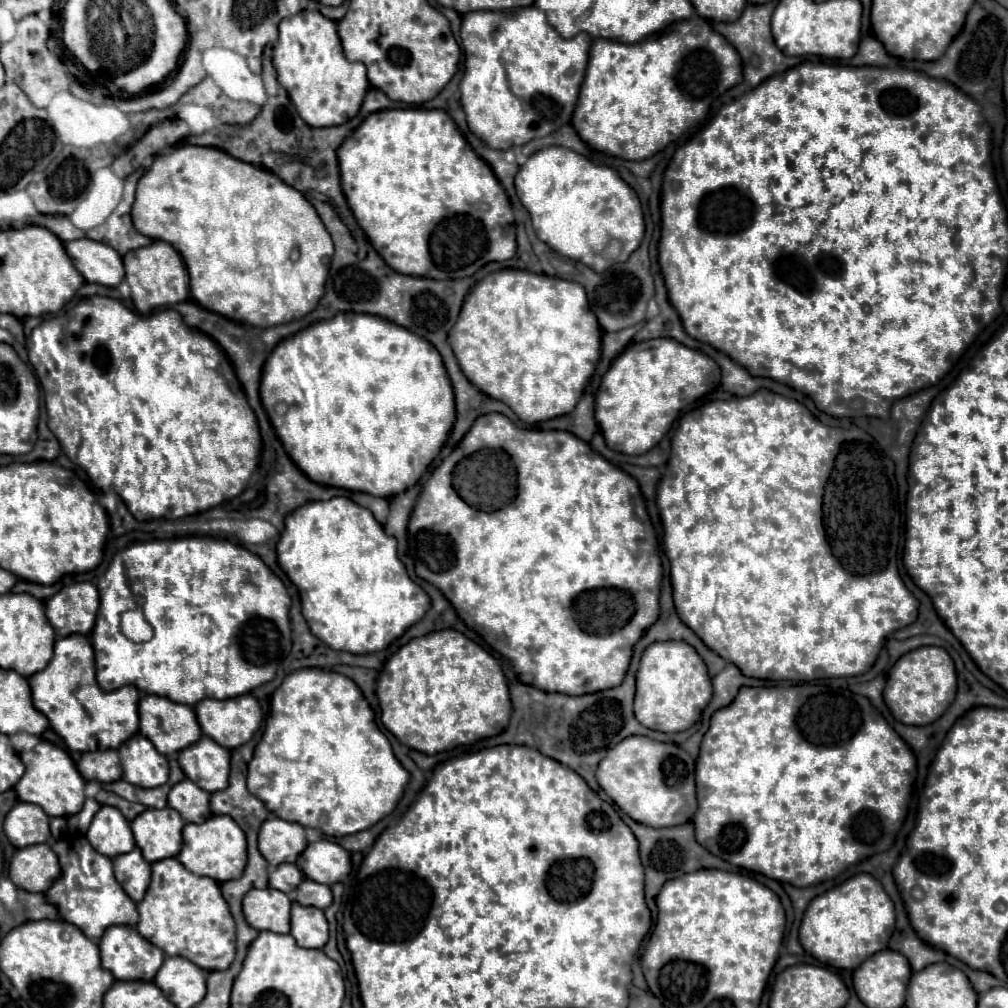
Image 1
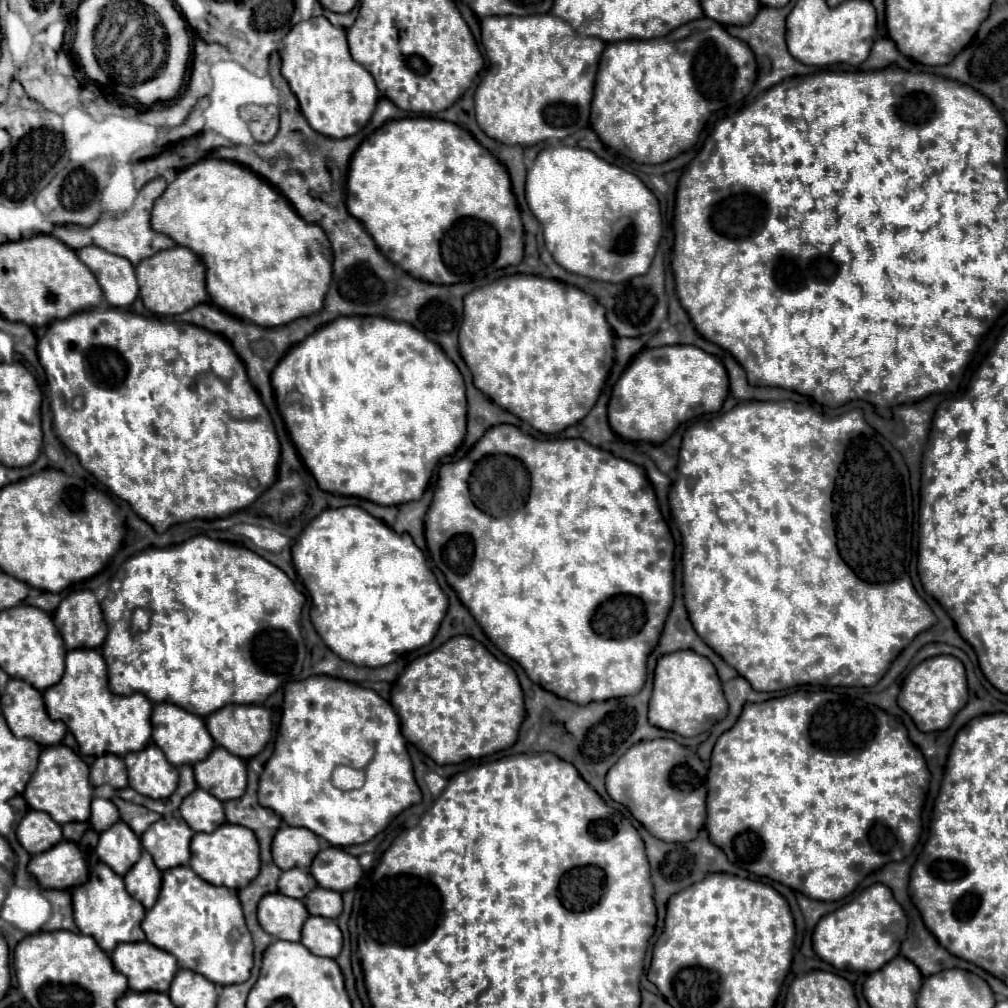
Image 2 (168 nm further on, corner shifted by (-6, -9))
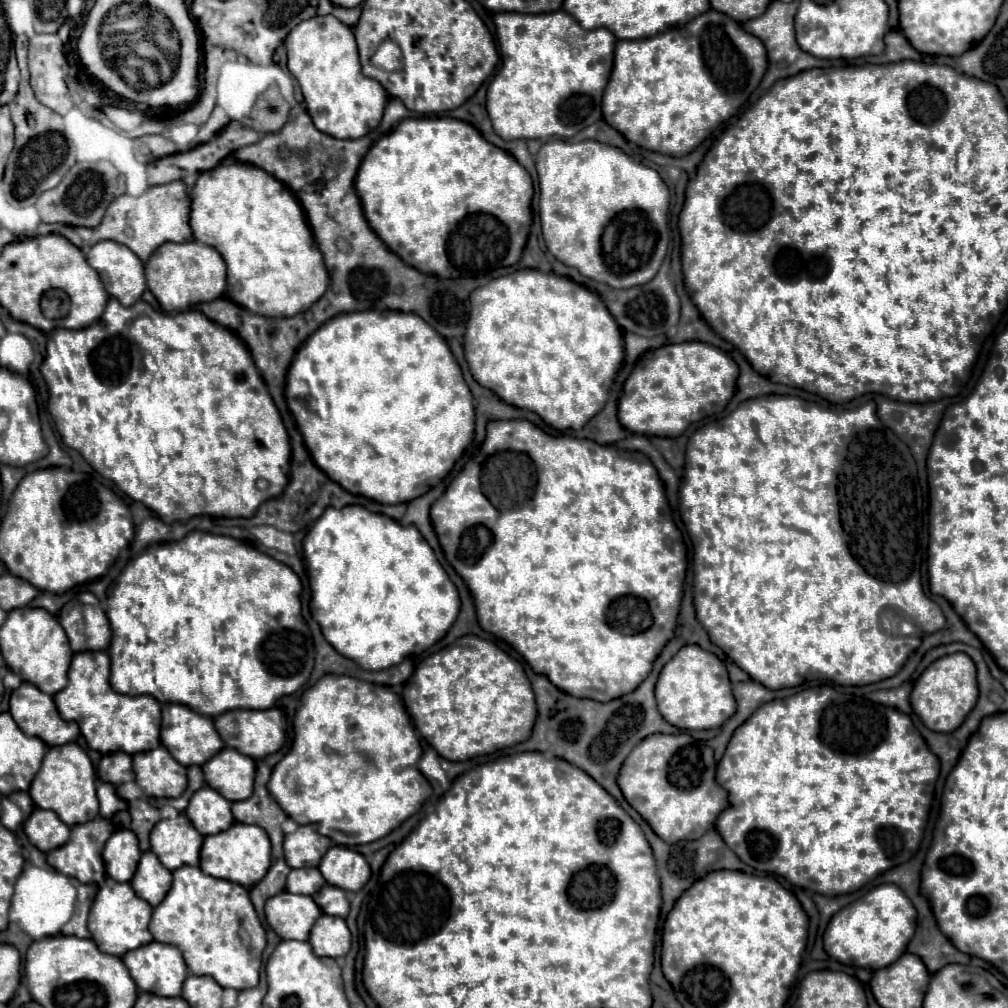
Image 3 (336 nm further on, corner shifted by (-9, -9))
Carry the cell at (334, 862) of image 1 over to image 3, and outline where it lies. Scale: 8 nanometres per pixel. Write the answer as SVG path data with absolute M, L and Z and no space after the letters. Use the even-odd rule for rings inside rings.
M332 846L318 868L328 884L350 892L360 890L372 874L366 858L346 846Z

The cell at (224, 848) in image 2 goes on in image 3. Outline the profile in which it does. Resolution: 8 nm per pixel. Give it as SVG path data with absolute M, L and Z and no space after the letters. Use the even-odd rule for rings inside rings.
M236 822L228 830L204 838L204 846L200 852L200 868L208 876L232 880L236 884L250 888L264 878L264 874L270 868L270 858L272 858L272 848L264 828Z

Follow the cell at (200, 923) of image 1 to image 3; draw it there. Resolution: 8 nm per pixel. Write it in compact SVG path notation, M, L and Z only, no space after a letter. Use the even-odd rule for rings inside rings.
M182 866L172 874L174 882L168 896L152 912L150 932L154 940L180 948L188 964L188 970L196 976L212 976L222 988L234 990L254 988L260 980L262 952L266 948L266 930L258 920L258 914L250 900L250 892L236 882L208 876L198 866Z

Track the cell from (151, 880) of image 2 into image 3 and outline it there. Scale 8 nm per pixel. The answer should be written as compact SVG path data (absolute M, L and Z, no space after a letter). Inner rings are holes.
M148 850L142 854L138 870L130 884L140 898L144 898L150 906L156 908L172 886L172 872L164 868L164 864L152 850Z

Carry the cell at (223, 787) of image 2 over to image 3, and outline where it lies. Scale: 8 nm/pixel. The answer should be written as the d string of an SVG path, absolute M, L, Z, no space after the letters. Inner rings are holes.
M234 748L220 750L202 770L208 786L216 788L230 802L246 800L254 790L256 762Z

